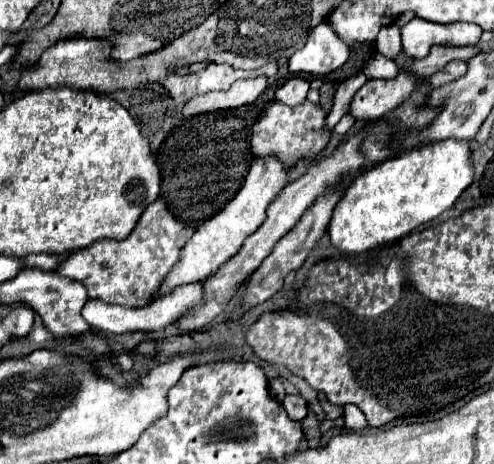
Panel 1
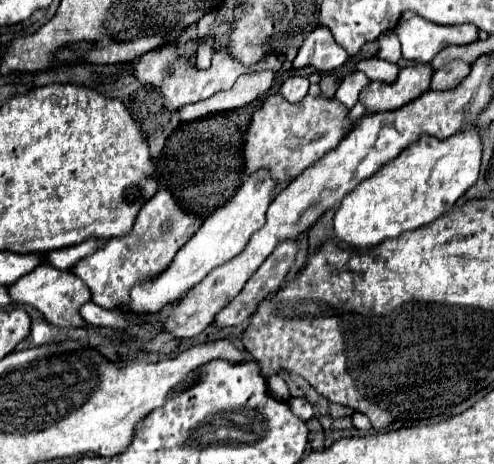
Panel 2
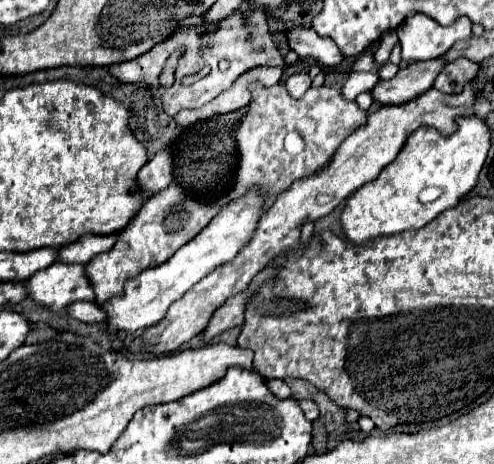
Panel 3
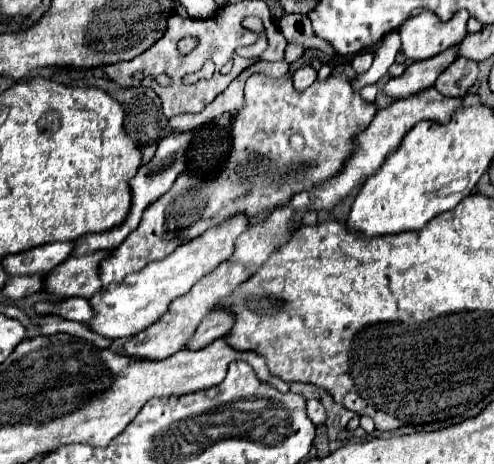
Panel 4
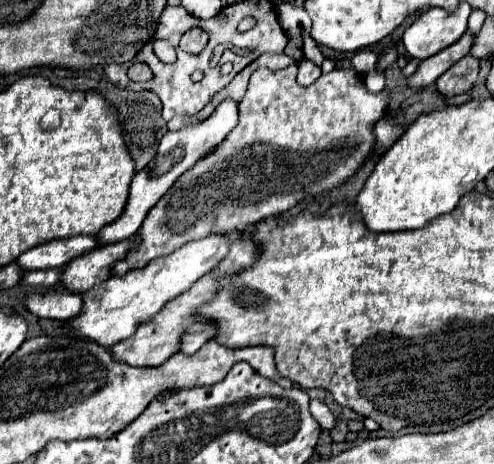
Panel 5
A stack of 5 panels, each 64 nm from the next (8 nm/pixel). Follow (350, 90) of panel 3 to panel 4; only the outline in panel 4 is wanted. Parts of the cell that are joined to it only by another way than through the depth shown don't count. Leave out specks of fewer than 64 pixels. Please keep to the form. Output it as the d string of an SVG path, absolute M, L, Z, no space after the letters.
M392 32L382 40L380 48L376 50L372 68L366 74L360 74L354 78L354 86L360 90L362 86L366 86L370 82L378 82L388 72L388 68L394 64L398 50L400 50L400 36L398 36L398 32Z

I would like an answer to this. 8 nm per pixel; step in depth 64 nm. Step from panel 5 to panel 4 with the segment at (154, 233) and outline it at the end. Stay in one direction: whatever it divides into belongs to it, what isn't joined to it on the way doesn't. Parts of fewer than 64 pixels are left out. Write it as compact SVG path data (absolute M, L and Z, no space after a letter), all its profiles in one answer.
M286 72L280 78L270 78L264 74L254 74L246 82L246 100L244 106L236 112L236 120L230 130L230 156L216 170L214 176L202 176L198 172L184 172L176 178L174 186L158 198L142 216L140 226L112 252L112 256L104 258L100 264L100 280L102 286L110 282L124 280L126 274L142 270L148 262L166 258L172 254L178 244L194 240L208 228L222 224L224 220L232 220L236 212L244 212L254 218L266 210L274 210L278 206L288 204L288 200L296 192L306 192L320 184L320 180L328 180L328 176L336 176L340 164L344 164L344 156L352 152L352 140L372 122L376 116L374 102L366 102L360 92L352 90L352 84L346 76L328 76L326 80L316 80L304 92L296 92L292 88L292 74Z

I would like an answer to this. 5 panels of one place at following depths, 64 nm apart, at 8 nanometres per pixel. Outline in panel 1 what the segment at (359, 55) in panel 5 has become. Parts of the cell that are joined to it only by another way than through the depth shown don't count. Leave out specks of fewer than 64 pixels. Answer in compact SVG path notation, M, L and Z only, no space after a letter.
M374 54L366 64L364 64L364 74L368 78L384 78L390 80L398 74L398 66L394 64L394 60L384 58L382 54Z

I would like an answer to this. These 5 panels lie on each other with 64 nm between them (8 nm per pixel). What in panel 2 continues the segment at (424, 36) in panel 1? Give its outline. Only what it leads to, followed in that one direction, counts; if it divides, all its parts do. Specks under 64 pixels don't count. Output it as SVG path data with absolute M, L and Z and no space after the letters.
M422 16L400 22L394 32L402 42L402 58L412 62L430 62L436 52L452 44L470 44L478 38L478 28L474 24L442 26Z

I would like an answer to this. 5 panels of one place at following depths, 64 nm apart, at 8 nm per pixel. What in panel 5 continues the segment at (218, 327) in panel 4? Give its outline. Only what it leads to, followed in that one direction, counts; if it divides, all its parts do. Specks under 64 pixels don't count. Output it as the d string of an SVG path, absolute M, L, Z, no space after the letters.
M196 322L188 332L184 332L184 340L180 342L180 352L182 354L194 354L200 346L204 346L208 340L214 338L216 326L210 322Z

